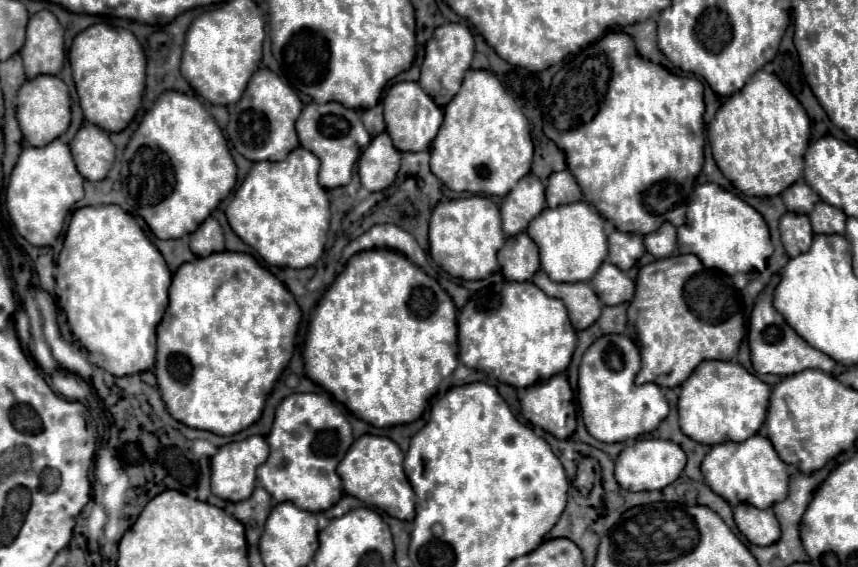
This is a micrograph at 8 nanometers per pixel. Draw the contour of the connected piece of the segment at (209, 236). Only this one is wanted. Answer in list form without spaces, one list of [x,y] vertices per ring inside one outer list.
[[[207,218],[199,230],[191,234],[191,252],[195,256],[209,256],[215,252],[223,252],[223,230],[215,218]]]

